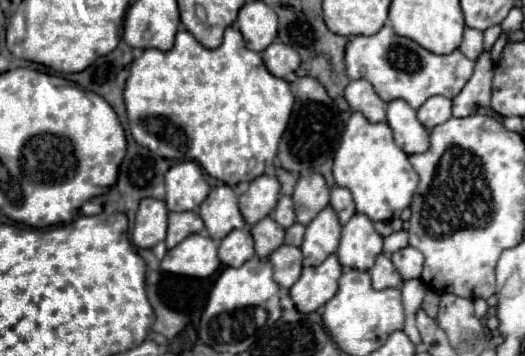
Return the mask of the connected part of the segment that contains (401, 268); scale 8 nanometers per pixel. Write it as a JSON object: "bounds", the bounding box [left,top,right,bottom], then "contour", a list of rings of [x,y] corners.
{"bounds":[393,247,423,281],"contour":[[[403,247],[397,253],[393,253],[393,265],[399,271],[399,275],[403,277],[403,281],[409,279],[419,279],[421,277],[421,269],[423,269],[423,257],[421,251],[413,249],[413,247]]]}

